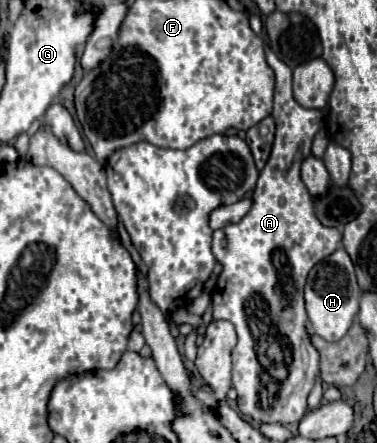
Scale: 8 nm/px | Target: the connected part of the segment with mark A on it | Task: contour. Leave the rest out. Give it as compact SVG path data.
M264 45L266 61L276 73L276 89L274 89L274 121L276 121L276 141L270 153L270 159L260 173L260 179L254 189L254 205L250 213L236 225L226 225L214 231L212 251L218 263L222 263L222 273L218 277L216 289L212 293L212 319L230 321L236 329L238 343L232 351L232 381L238 393L240 411L254 419L266 423L298 423L308 409L308 393L314 387L318 367L318 351L306 337L306 309L304 309L304 283L308 271L336 251L340 243L338 229L324 227L312 209L312 199L306 185L300 179L302 159L310 155L312 139L316 131L324 125L326 113L318 109L304 109L292 97L292 69L282 63L274 51Z

